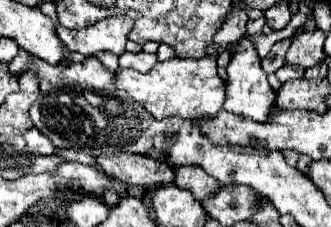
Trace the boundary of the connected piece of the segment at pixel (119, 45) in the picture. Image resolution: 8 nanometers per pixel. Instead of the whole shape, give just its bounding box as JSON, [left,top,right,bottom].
[57,16,133,56]

